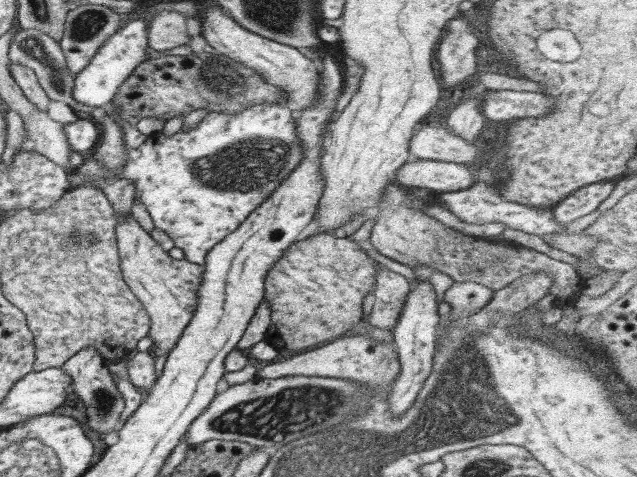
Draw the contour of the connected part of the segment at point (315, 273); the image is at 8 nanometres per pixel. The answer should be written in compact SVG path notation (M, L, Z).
M331 233L315 234L288 246L282 258L268 270L265 277L265 298L270 304L271 323L265 340L277 349L300 350L318 342L330 342L344 334L351 334L363 318L364 297L376 288L376 271L381 264L368 256L369 243L335 238Z

